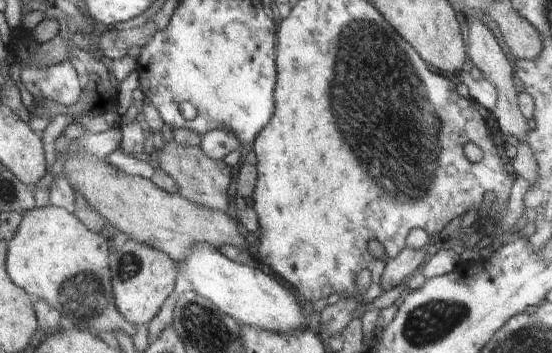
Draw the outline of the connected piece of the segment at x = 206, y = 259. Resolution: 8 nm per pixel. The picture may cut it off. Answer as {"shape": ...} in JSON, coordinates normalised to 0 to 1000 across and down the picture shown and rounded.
{"shape":[[[357,688],[348,700],[332,745],[332,773],[342,785],[361,836],[370,836],[382,858],[393,858],[408,892],[422,892],[422,904],[437,921],[516,943],[538,943],[551,932],[553,892],[542,847],[534,847],[520,813],[505,807],[498,785],[487,785],[473,762],[433,751],[379,688]]]}

